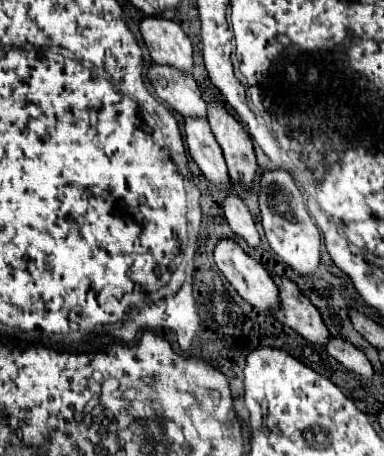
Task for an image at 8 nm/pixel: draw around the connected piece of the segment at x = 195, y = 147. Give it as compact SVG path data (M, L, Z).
M185 119L185 139L189 145L189 153L201 167L203 175L209 181L227 189L229 187L227 165L221 147L215 143L213 131L209 129L209 123L205 119Z

